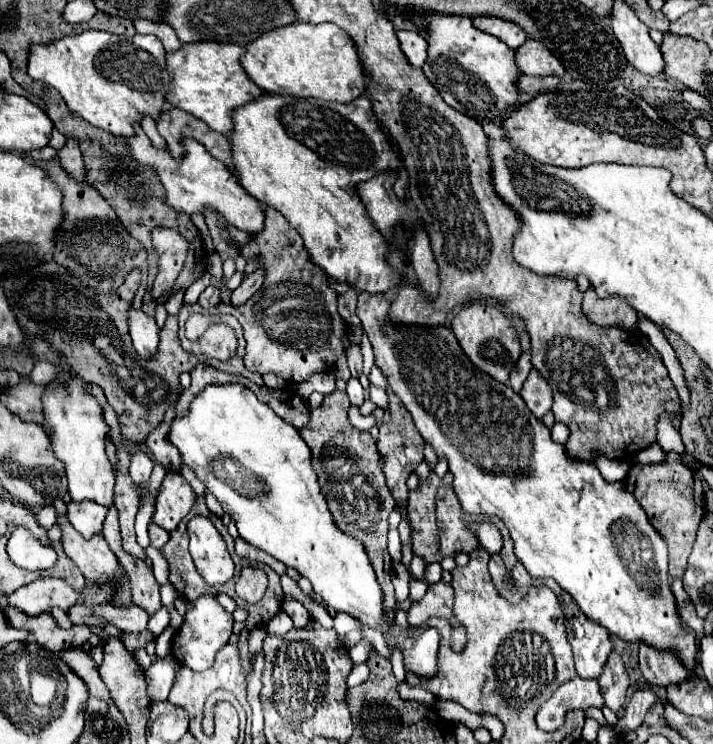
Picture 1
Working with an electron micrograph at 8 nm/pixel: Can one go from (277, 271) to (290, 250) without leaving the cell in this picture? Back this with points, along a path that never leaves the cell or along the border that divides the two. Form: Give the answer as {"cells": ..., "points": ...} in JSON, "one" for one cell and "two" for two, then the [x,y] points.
{"cells":"one","points":[[286,257]]}

